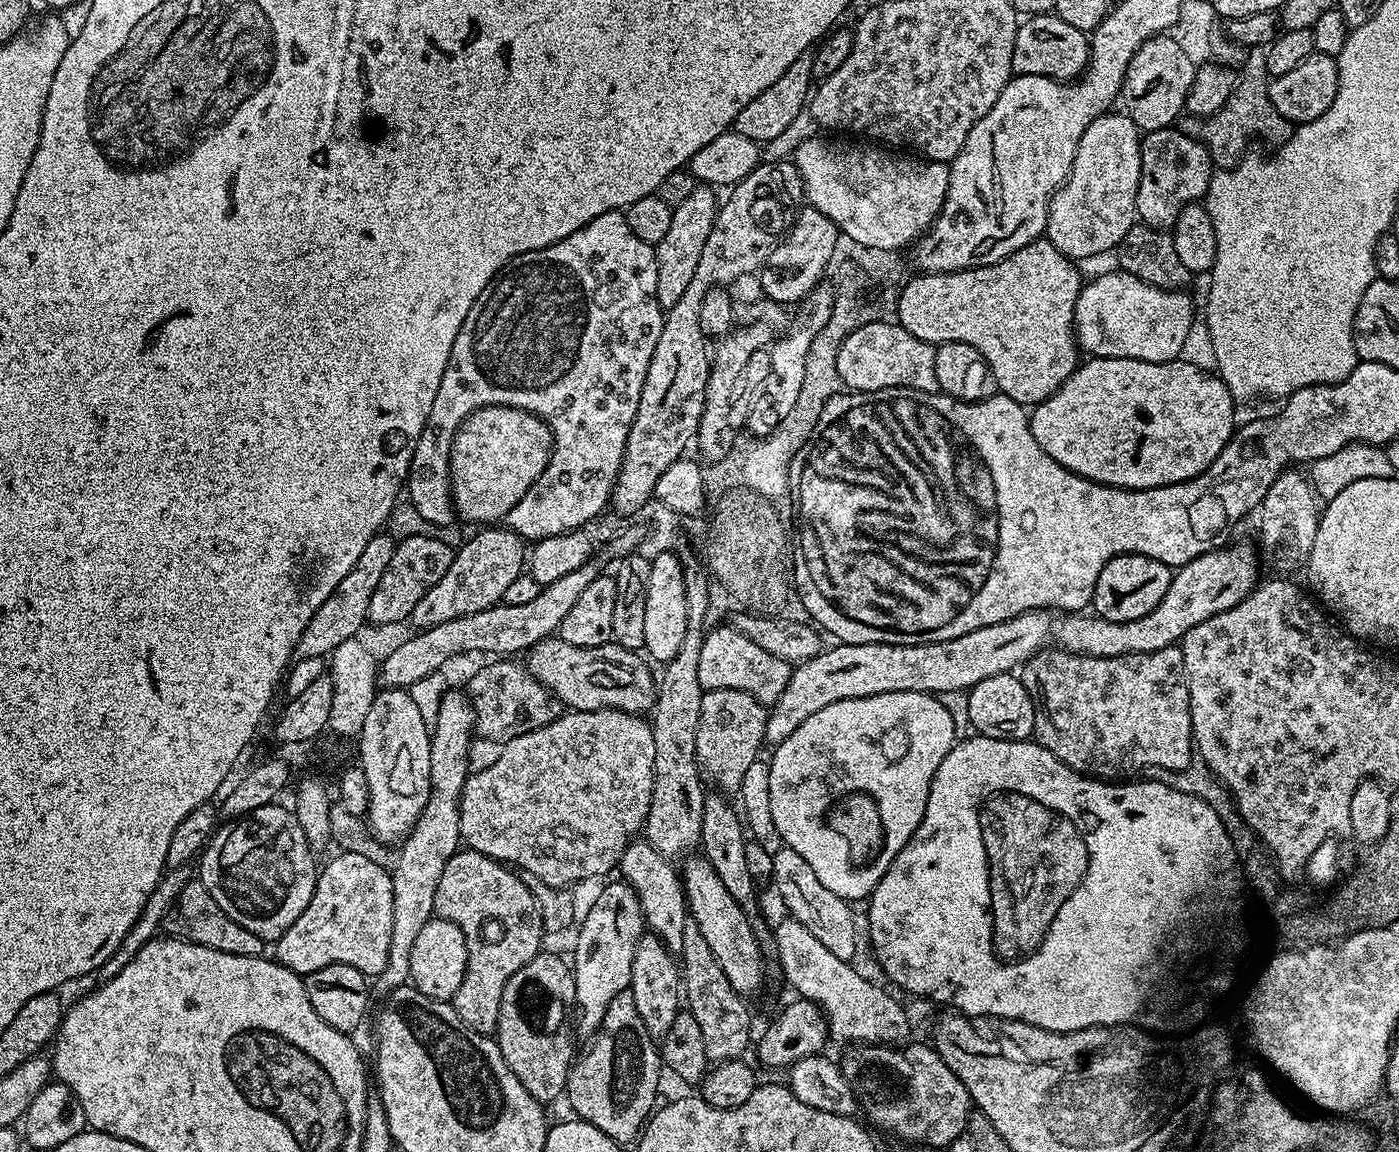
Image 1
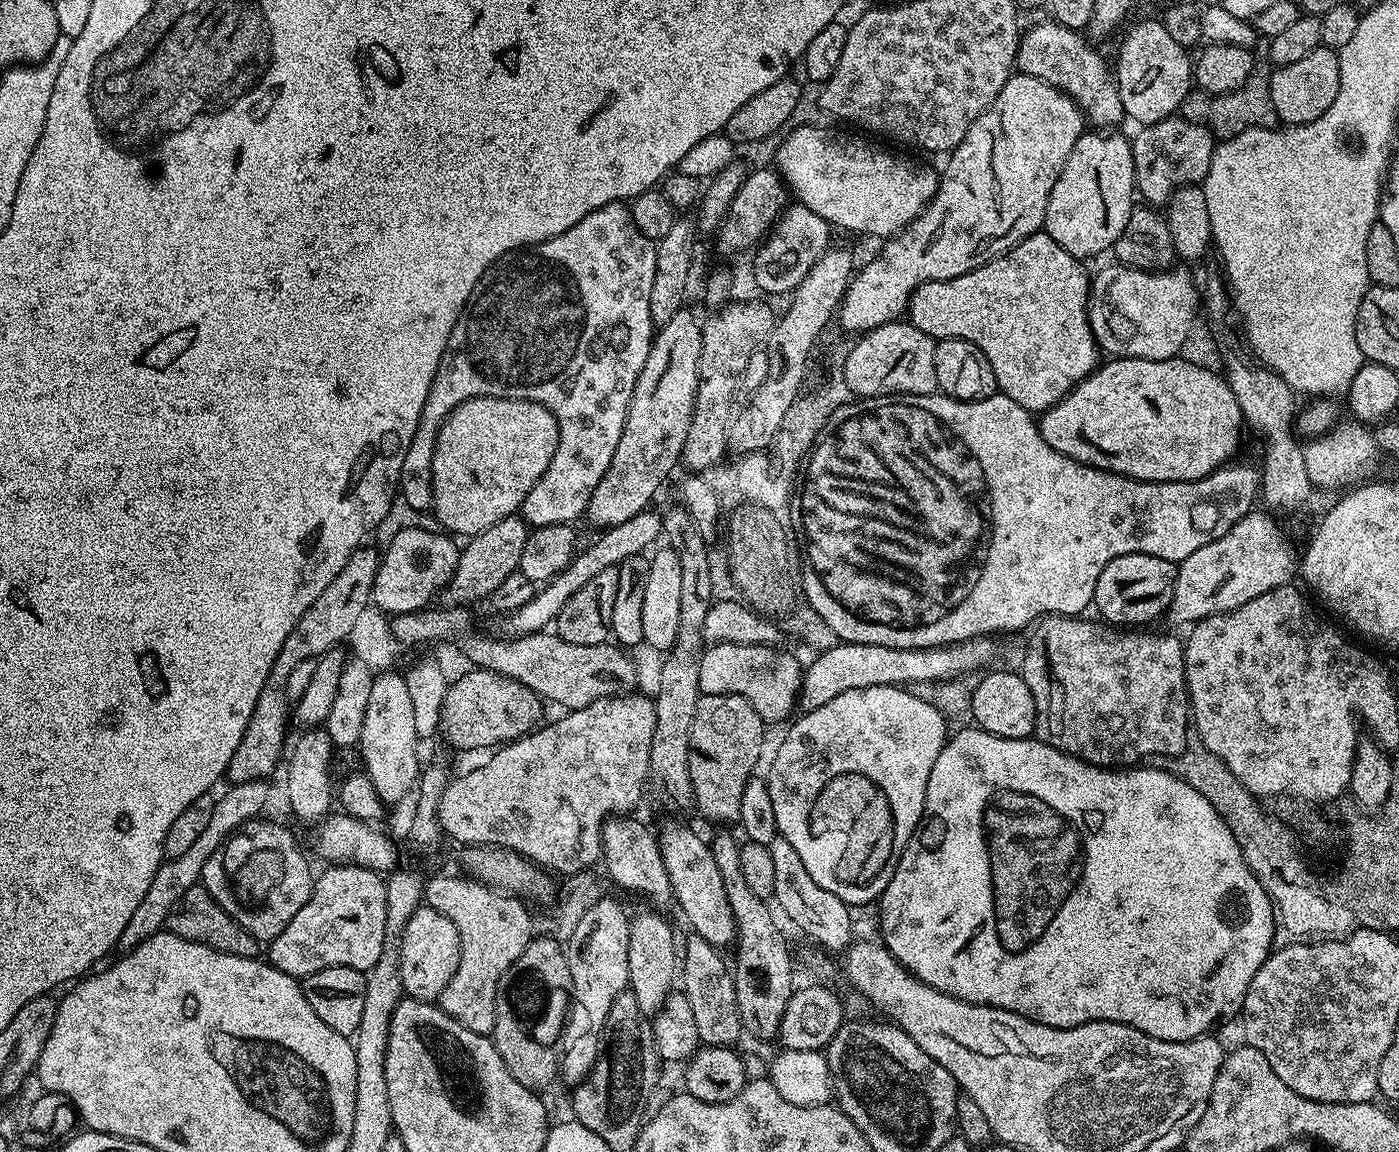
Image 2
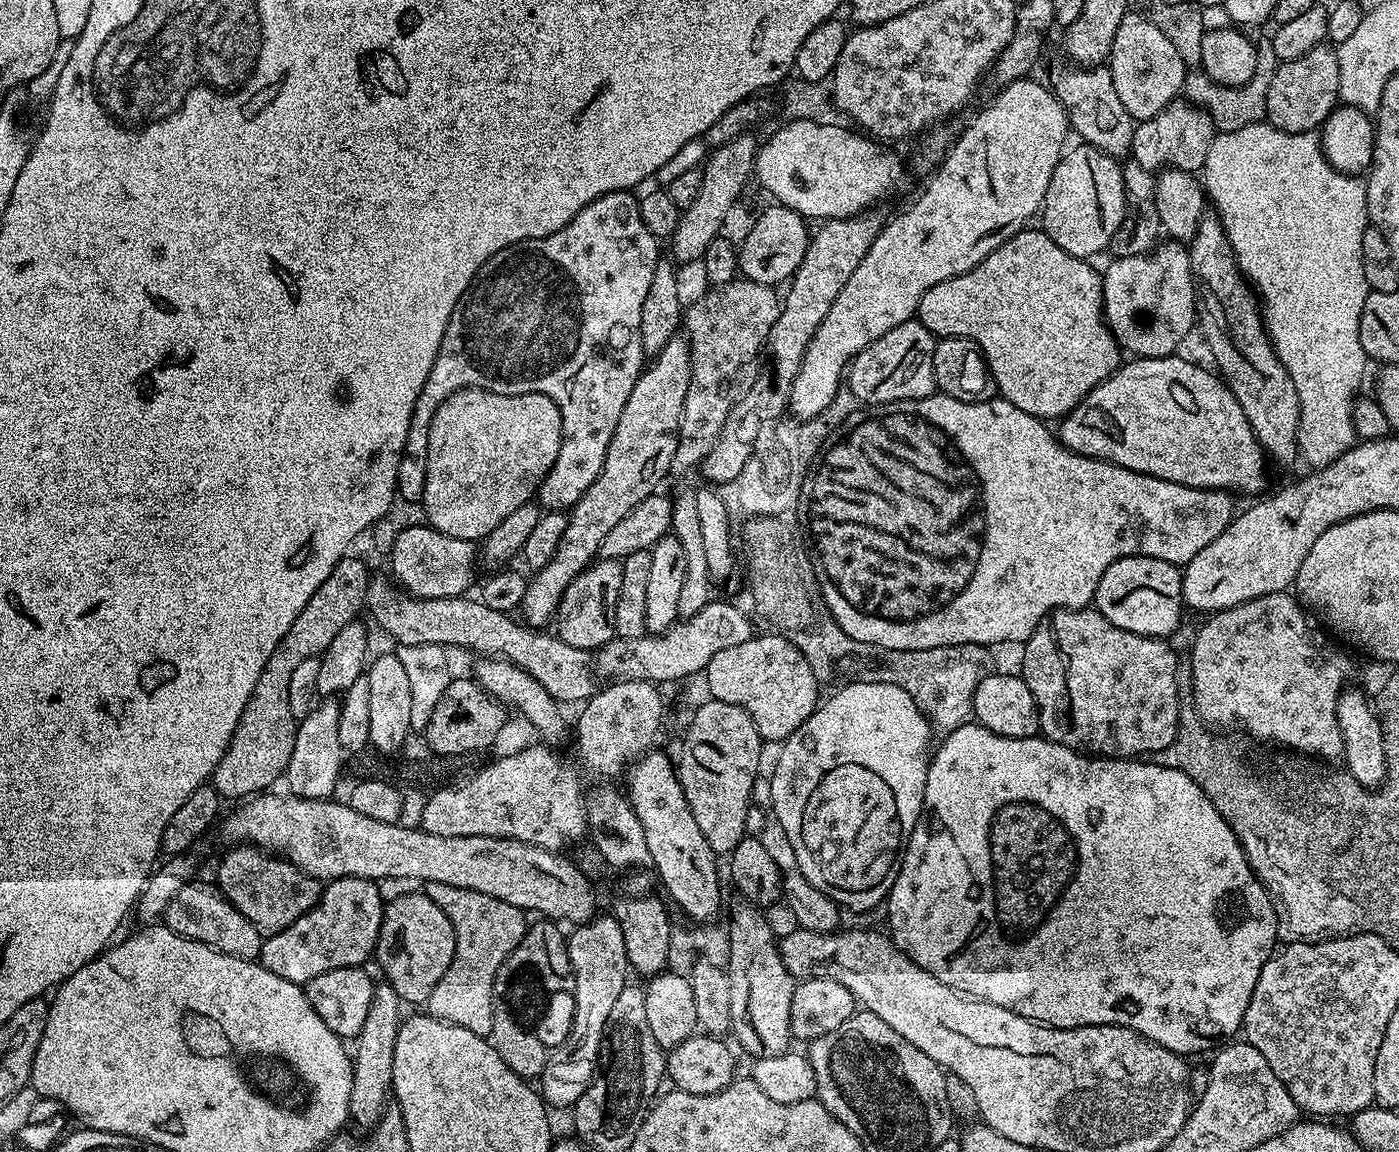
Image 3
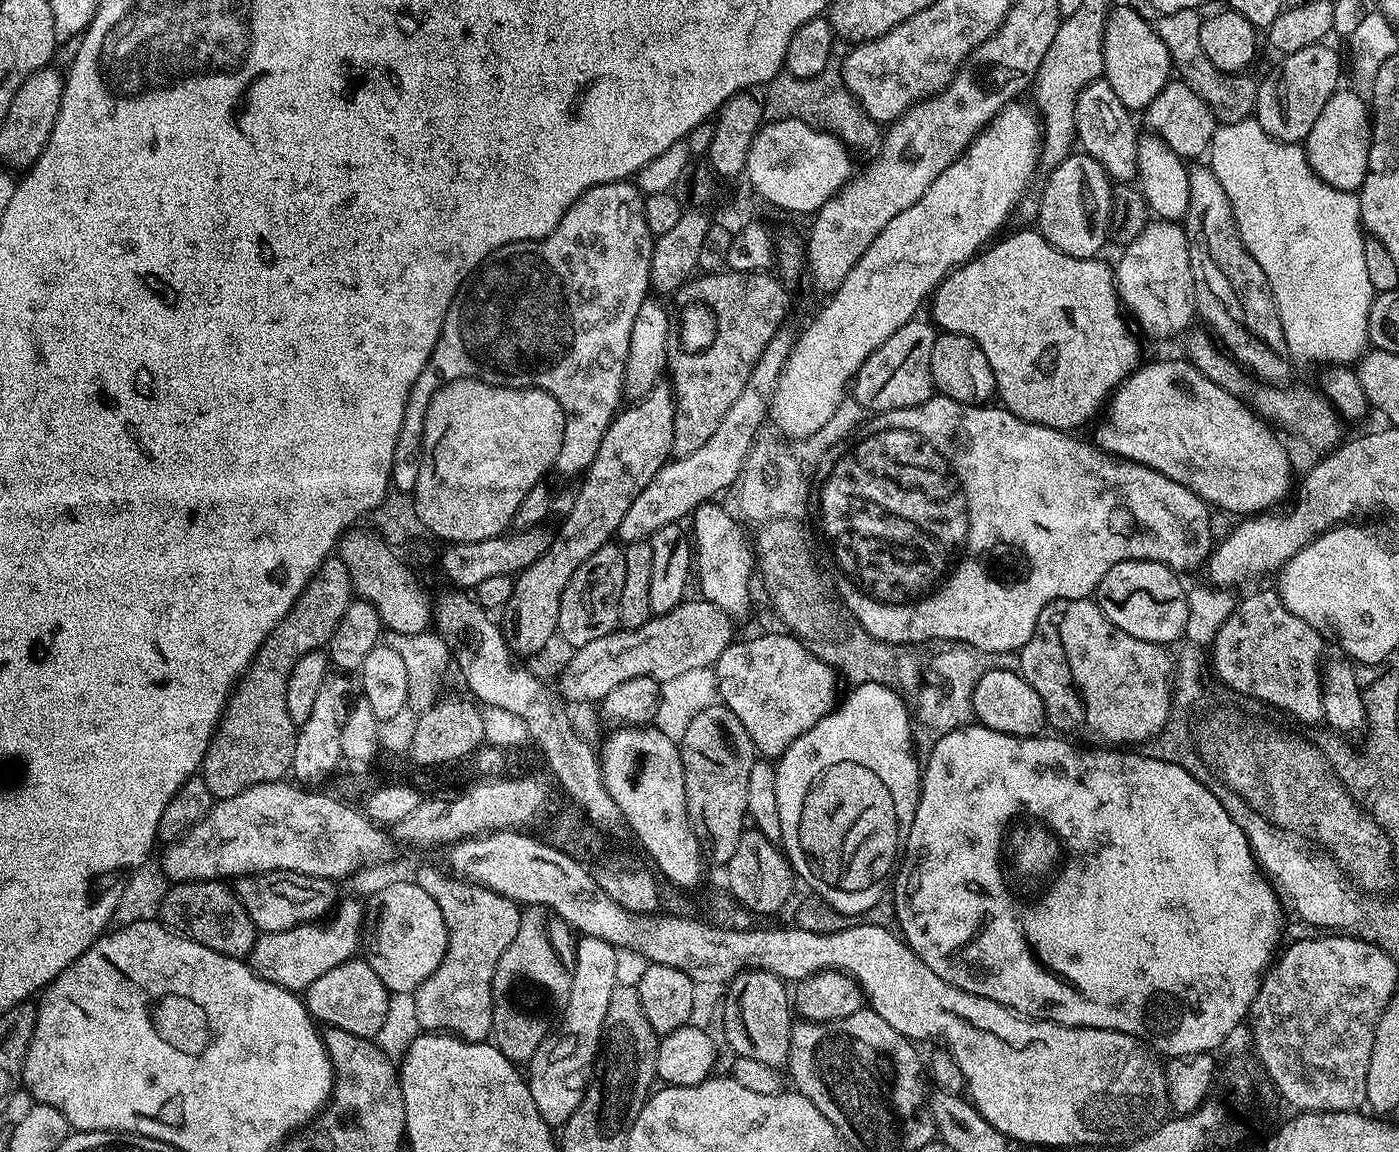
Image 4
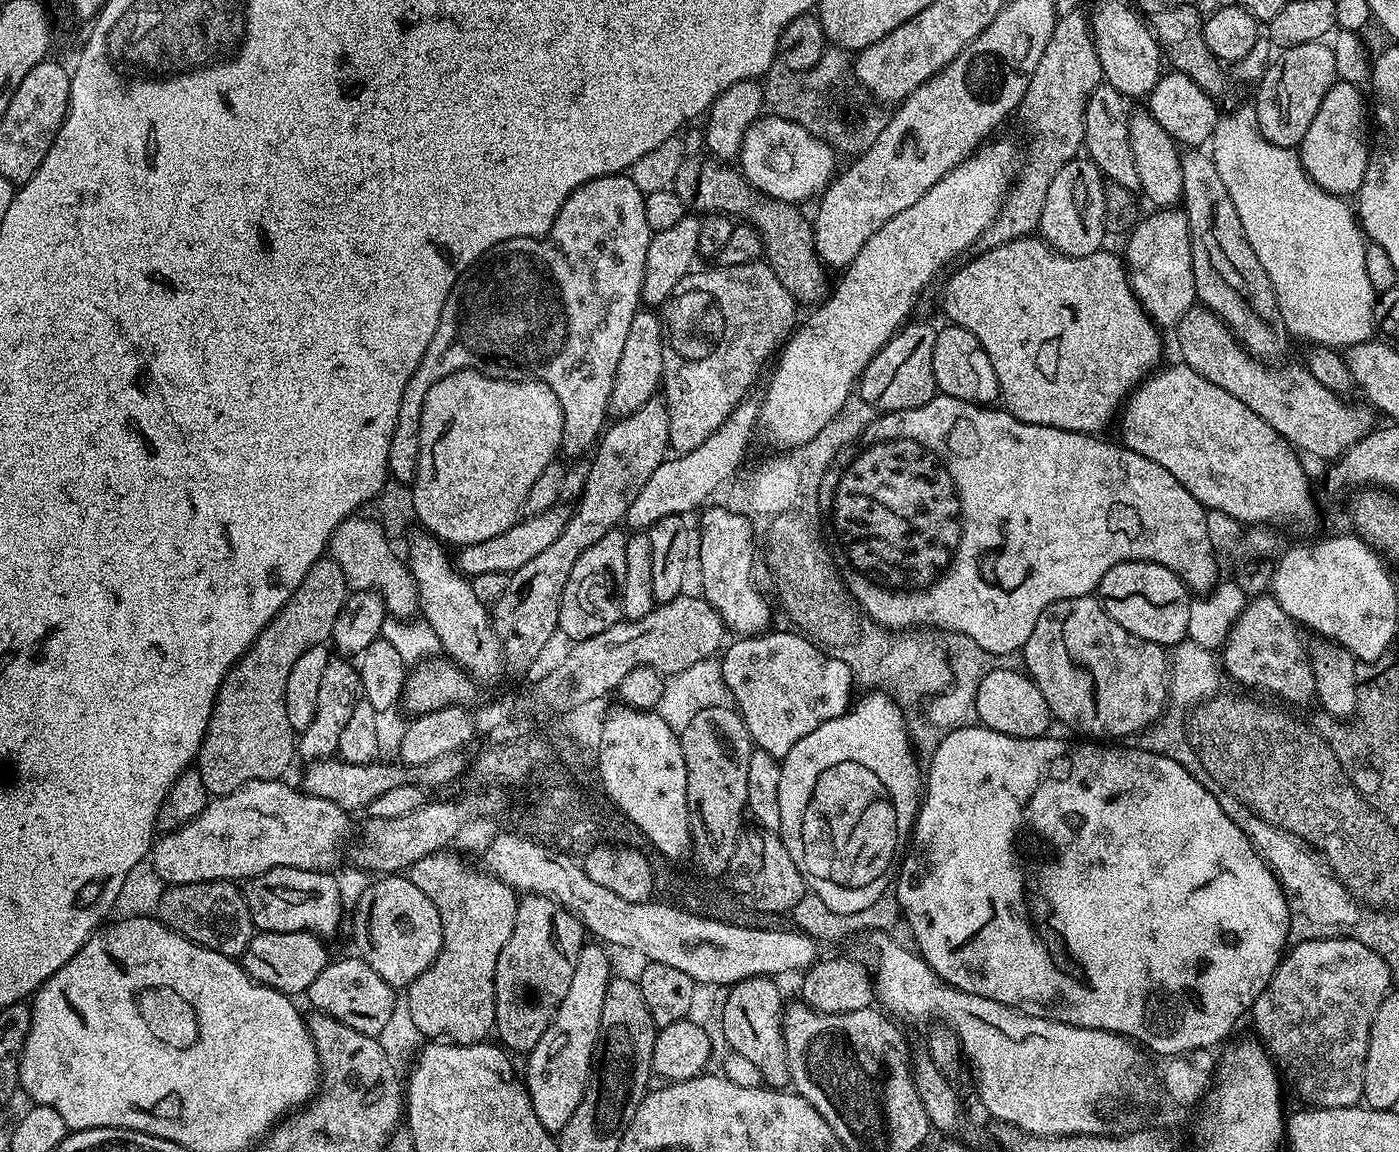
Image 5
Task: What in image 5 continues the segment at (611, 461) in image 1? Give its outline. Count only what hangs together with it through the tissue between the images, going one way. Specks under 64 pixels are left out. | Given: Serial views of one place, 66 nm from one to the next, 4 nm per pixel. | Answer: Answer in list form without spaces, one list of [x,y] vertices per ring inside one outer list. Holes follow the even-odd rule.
[[[617,174],[594,178],[590,182],[578,186],[578,190],[574,190],[568,195],[562,210],[556,215],[556,221],[552,223],[552,229],[548,231],[548,235],[539,238],[519,236],[513,240],[504,240],[489,250],[485,256],[480,257],[466,274],[461,275],[456,285],[453,286],[451,294],[446,298],[442,318],[438,322],[438,330],[434,330],[434,338],[430,338],[430,346],[426,346],[426,354],[422,354],[422,362],[418,362],[418,370],[414,370],[414,374],[410,374],[410,382],[406,382],[406,390],[402,390],[402,406],[398,406],[398,422],[394,426],[394,434],[390,438],[388,474],[391,479],[407,485],[411,485],[415,481],[416,463],[420,457],[420,415],[422,414],[422,406],[426,402],[426,394],[430,394],[430,386],[434,386],[434,382],[438,382],[450,374],[471,368],[475,372],[487,372],[489,376],[499,380],[537,380],[550,386],[550,390],[554,390],[554,394],[560,399],[564,415],[563,455],[568,455],[568,458],[580,458],[595,449],[610,416],[608,403],[614,390],[618,358],[622,358],[622,346],[626,346],[626,334],[630,334],[630,322],[634,322],[634,314],[642,304],[640,291],[646,274],[646,250],[650,250],[650,242],[654,235],[651,226],[646,222],[644,197],[644,193],[638,190],[638,186],[634,186],[631,175]]]

